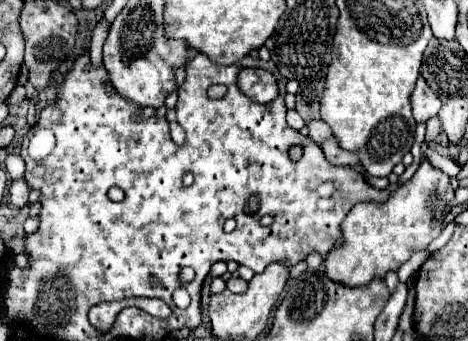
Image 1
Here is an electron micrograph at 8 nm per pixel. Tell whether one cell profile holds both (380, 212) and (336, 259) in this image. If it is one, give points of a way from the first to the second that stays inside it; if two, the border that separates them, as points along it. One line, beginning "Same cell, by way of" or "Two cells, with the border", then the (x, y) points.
Same cell, by way of (364, 237)

